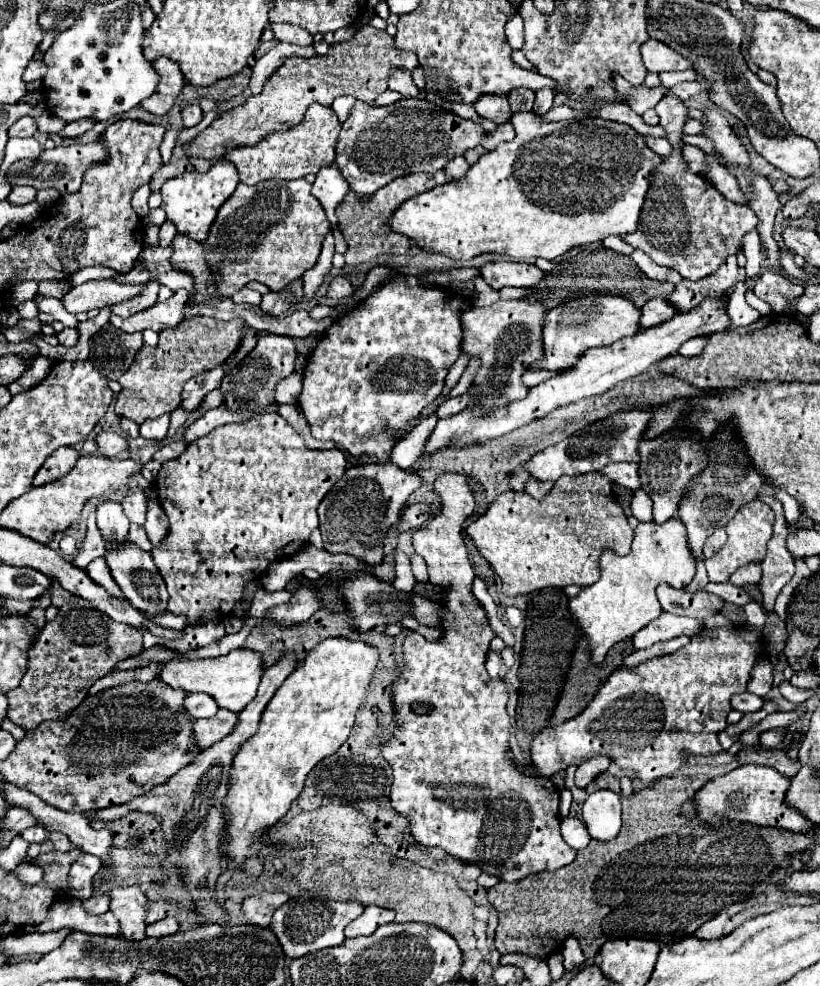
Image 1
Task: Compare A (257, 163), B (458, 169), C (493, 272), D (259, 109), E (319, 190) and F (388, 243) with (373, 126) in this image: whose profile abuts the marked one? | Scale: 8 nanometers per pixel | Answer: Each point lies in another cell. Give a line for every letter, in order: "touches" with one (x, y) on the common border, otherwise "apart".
A: touches (337, 142)
B: touches (451, 158)
C: apart
D: touches (365, 102)
E: touches (342, 176)
F: touches (405, 175)

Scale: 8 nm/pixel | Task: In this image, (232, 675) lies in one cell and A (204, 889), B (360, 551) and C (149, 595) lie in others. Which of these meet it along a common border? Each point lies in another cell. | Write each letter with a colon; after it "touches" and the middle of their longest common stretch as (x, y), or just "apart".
A: touches (256, 691)
B: apart
C: apart

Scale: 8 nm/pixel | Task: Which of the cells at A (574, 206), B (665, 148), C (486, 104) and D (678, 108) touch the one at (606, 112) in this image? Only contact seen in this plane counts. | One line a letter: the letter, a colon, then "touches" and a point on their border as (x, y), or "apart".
A: touches (622, 122)
B: touches (654, 137)
C: apart
D: touches (663, 128)

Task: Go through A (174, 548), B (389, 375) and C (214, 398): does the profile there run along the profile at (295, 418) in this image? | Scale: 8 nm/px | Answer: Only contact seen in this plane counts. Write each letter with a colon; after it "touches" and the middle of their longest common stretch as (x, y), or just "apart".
A: touches (301, 436)
B: touches (310, 429)
C: apart

